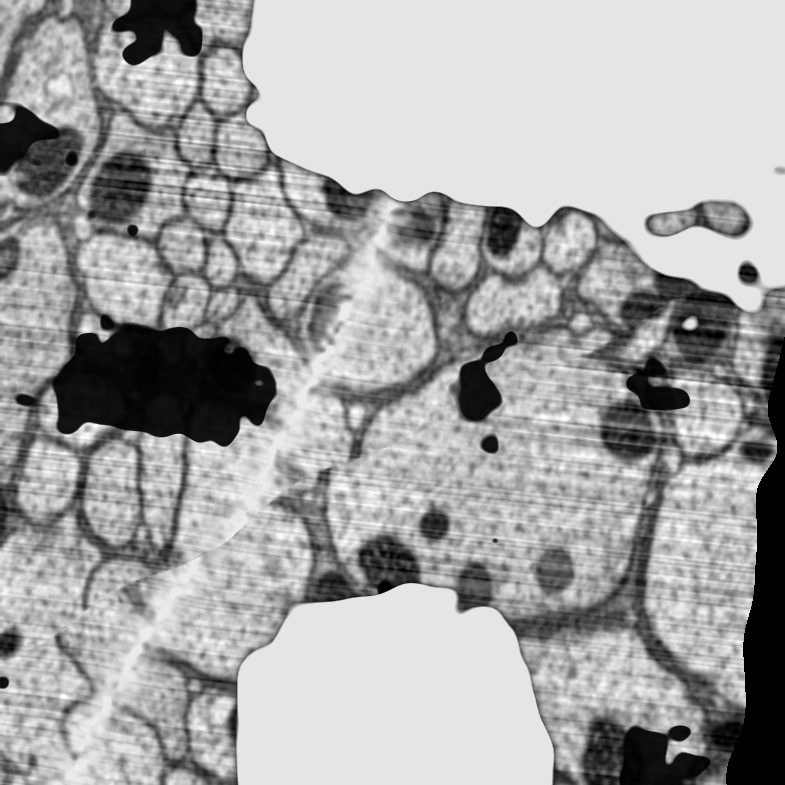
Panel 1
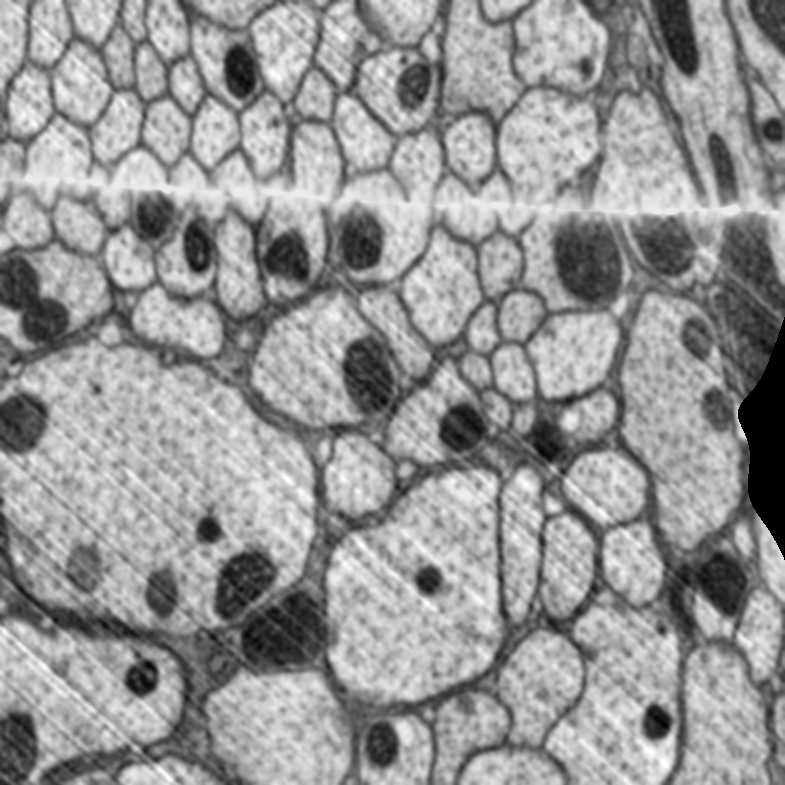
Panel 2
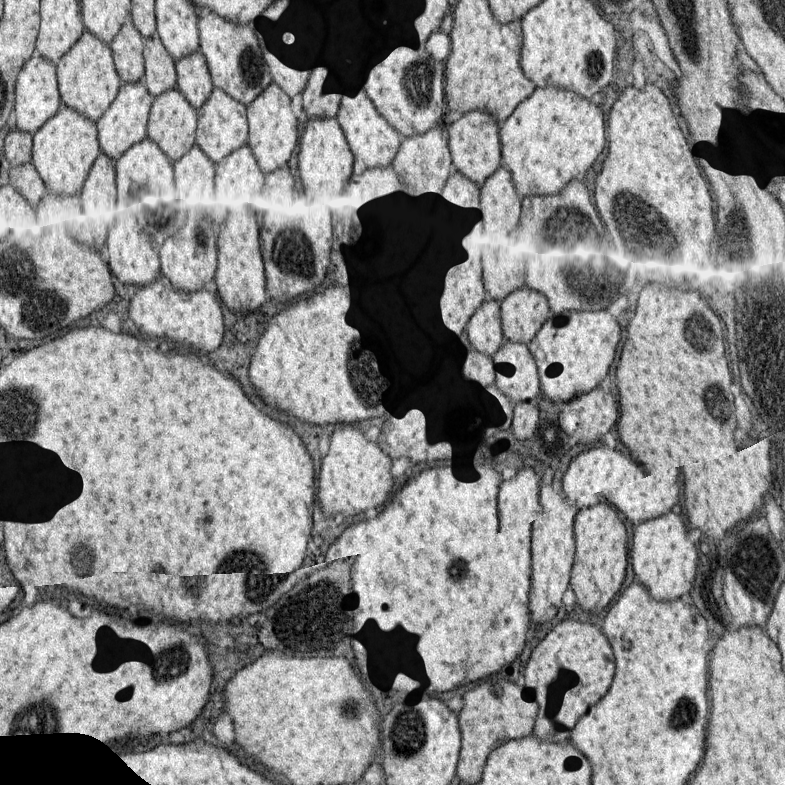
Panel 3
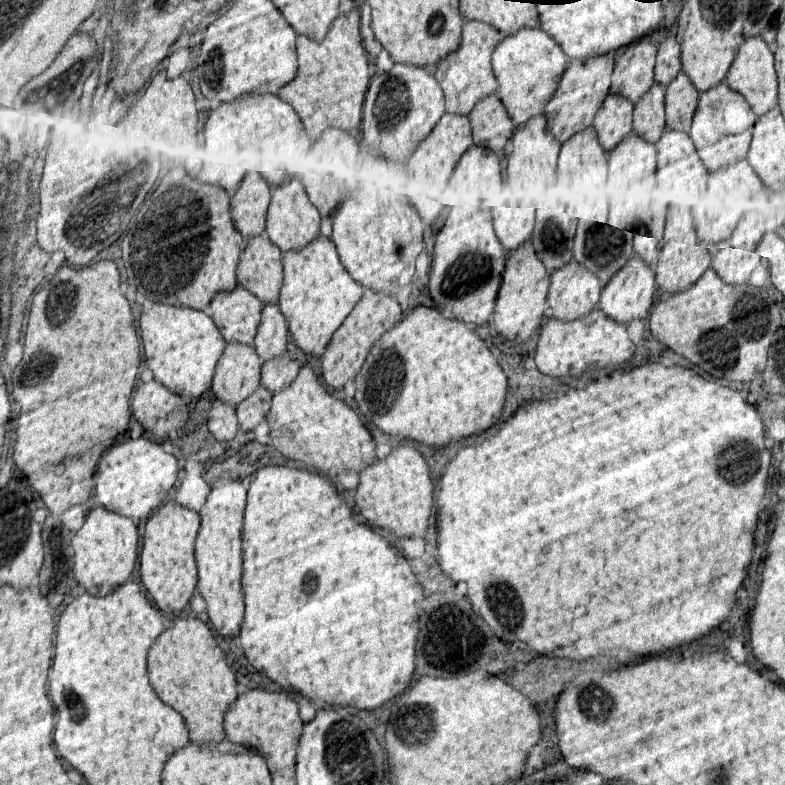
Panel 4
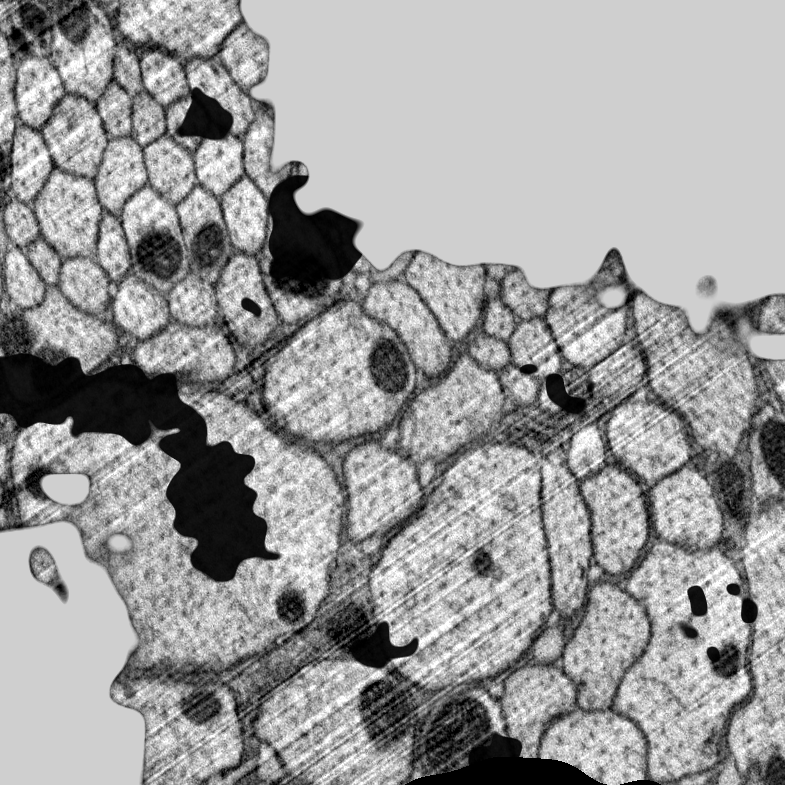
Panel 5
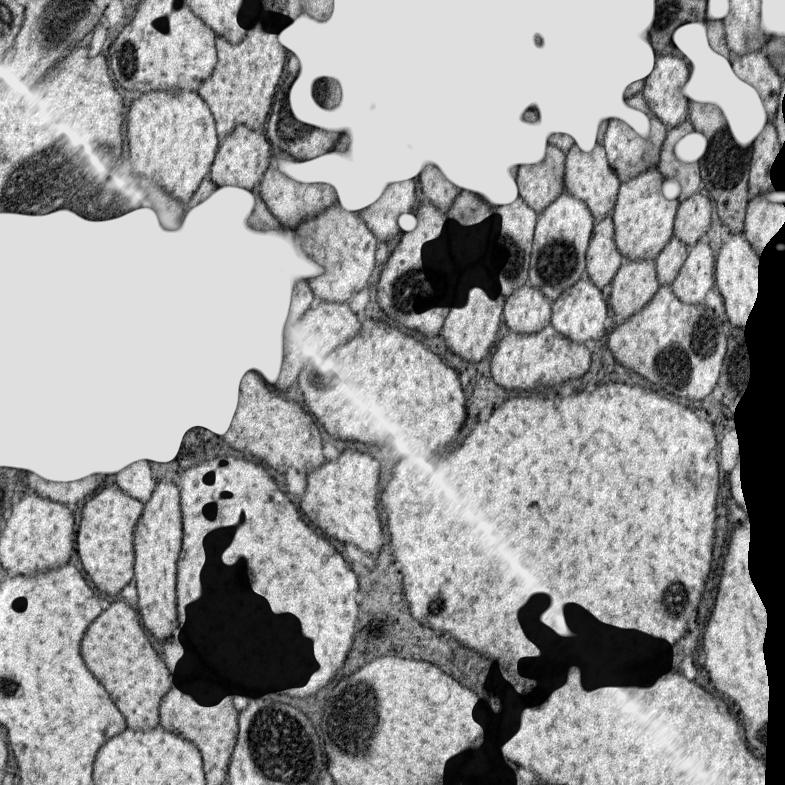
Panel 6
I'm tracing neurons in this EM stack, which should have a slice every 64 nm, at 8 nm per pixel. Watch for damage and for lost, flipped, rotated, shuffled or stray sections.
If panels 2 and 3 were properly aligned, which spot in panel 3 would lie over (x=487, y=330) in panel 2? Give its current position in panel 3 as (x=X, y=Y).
(x=489, y=322)

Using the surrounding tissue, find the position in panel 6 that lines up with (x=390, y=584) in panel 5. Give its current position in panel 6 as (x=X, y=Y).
(x=336, y=585)

